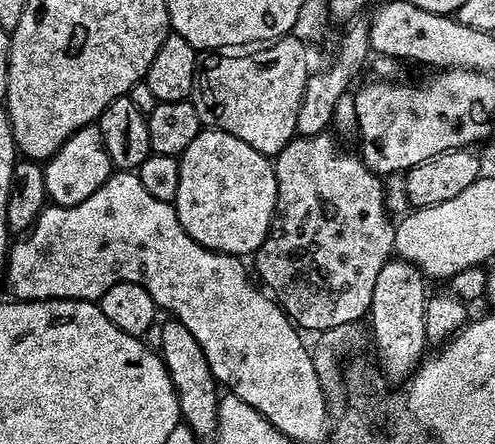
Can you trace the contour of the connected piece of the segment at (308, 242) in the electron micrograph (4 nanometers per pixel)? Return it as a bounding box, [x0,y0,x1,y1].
[254,132,396,332]

